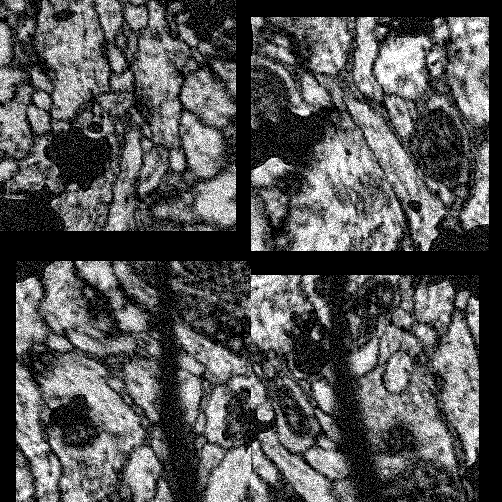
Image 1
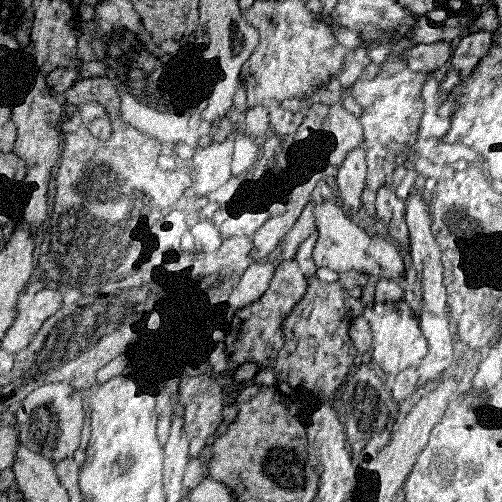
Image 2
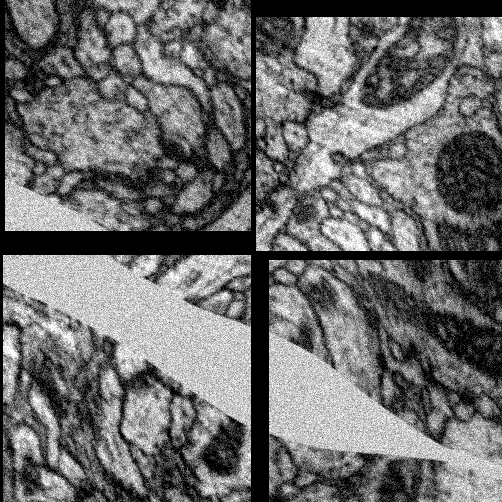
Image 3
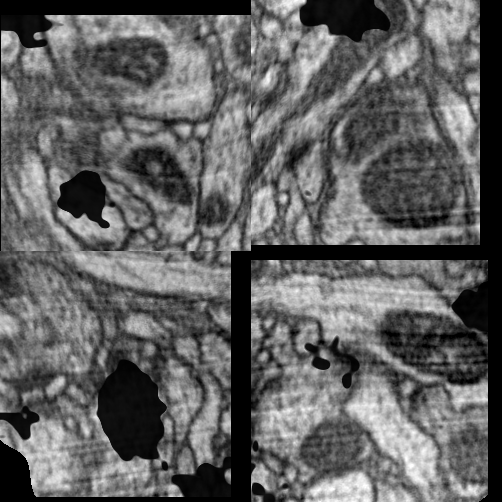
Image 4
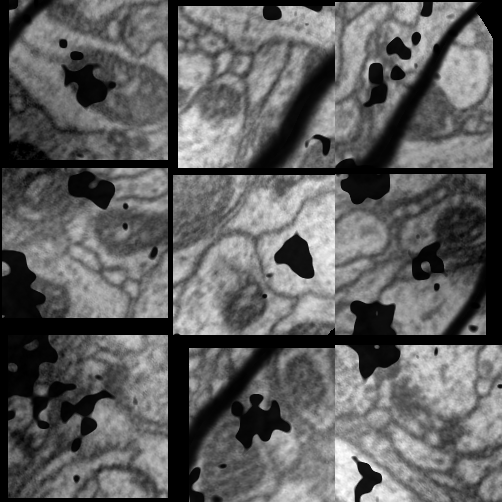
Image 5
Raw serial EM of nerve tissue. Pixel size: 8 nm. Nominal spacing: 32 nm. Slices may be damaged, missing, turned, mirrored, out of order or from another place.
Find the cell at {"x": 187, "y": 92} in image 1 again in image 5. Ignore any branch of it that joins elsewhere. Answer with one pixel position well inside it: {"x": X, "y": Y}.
{"x": 341, "y": 124}

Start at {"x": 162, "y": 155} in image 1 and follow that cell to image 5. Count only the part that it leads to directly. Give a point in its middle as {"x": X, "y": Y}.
{"x": 419, "y": 454}

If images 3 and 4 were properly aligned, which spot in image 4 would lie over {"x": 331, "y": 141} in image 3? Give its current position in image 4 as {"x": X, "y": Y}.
{"x": 333, "y": 306}

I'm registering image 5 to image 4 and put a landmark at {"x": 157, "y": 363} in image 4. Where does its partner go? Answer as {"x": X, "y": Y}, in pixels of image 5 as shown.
{"x": 446, "y": 433}

